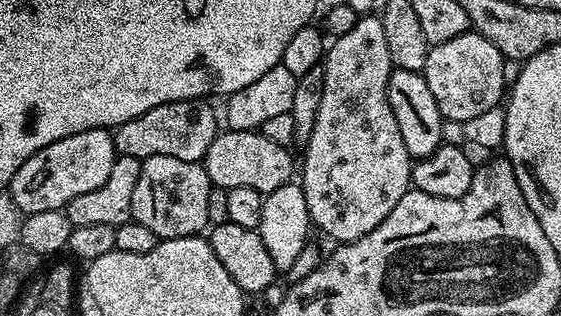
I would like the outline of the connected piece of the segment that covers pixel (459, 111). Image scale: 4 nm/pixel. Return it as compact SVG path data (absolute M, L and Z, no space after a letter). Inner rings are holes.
M469 29L451 41L434 44L427 52L422 72L444 120L451 122L452 119L455 125L461 125L469 121L469 117L477 117L500 106L509 83L509 75L507 79L507 71L503 66L505 60L497 45L493 45L493 41L478 31Z

